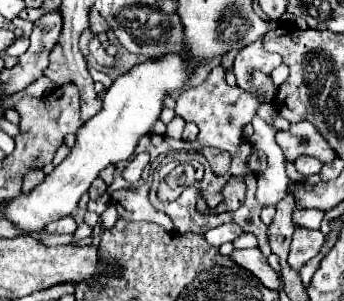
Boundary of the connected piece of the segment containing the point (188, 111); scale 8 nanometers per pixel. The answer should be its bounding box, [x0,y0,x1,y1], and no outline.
[175,66,271,256]

